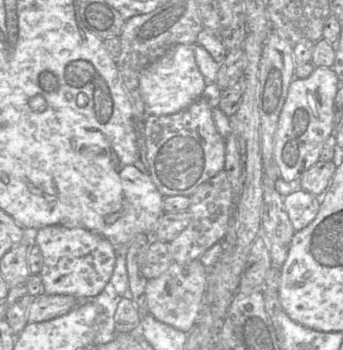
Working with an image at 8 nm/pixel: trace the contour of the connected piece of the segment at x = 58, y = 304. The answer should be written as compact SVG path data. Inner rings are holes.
M42 293L34 297L28 310L27 322L49 321L67 314L77 306L79 300L71 295L49 295Z

